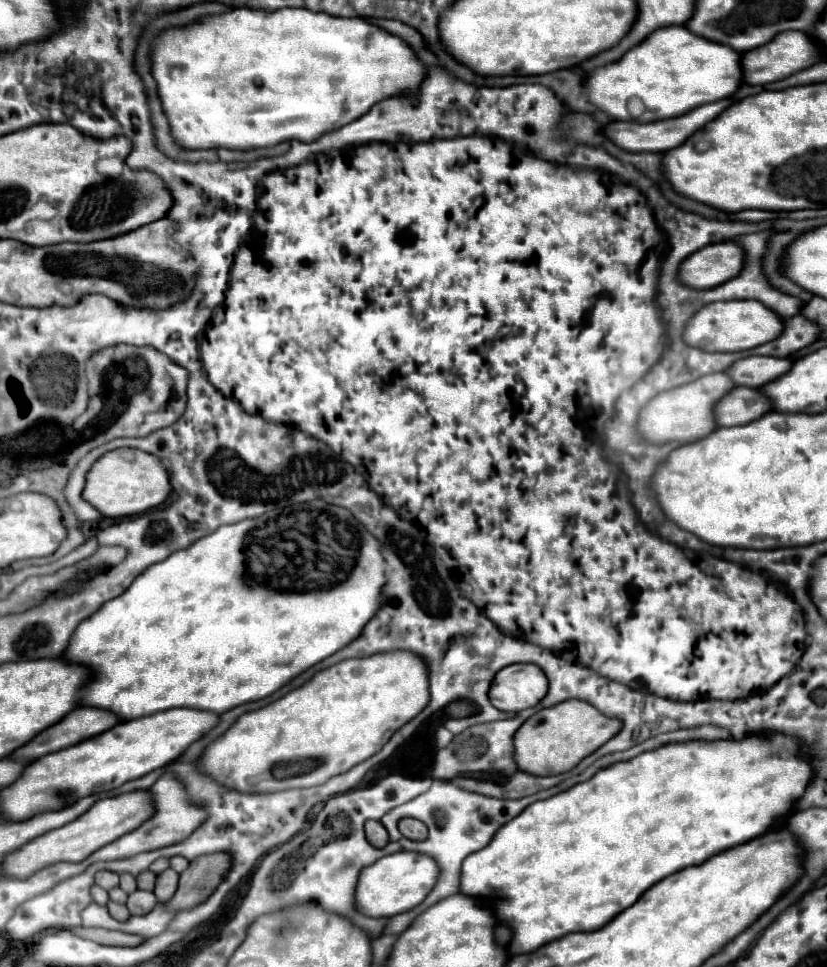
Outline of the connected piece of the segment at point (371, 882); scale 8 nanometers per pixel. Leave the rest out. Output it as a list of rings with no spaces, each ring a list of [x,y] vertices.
[[[399,851],[387,857],[381,857],[367,869],[361,869],[359,881],[355,887],[355,907],[359,913],[367,917],[393,917],[397,913],[409,911],[415,905],[419,905],[425,895],[431,891],[431,887],[437,881],[439,867],[437,863],[421,853],[411,851]]]

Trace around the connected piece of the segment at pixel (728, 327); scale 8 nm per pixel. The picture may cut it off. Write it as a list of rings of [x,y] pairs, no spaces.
[[[719,301],[703,305],[683,329],[683,341],[703,351],[749,351],[773,341],[783,329],[783,319],[759,301]]]

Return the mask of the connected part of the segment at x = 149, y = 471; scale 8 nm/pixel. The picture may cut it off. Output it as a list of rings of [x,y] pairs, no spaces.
[[[115,449],[107,451],[91,465],[81,497],[85,497],[85,501],[105,517],[127,517],[161,505],[169,491],[171,485],[167,477],[167,465],[163,461],[139,449]]]

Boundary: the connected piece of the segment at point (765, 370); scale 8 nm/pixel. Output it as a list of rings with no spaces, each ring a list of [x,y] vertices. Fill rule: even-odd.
[[[745,357],[745,359],[735,361],[731,367],[727,367],[725,375],[735,385],[759,389],[759,385],[765,385],[767,381],[773,381],[775,377],[783,375],[789,367],[791,367],[789,359],[779,359],[779,357]]]

